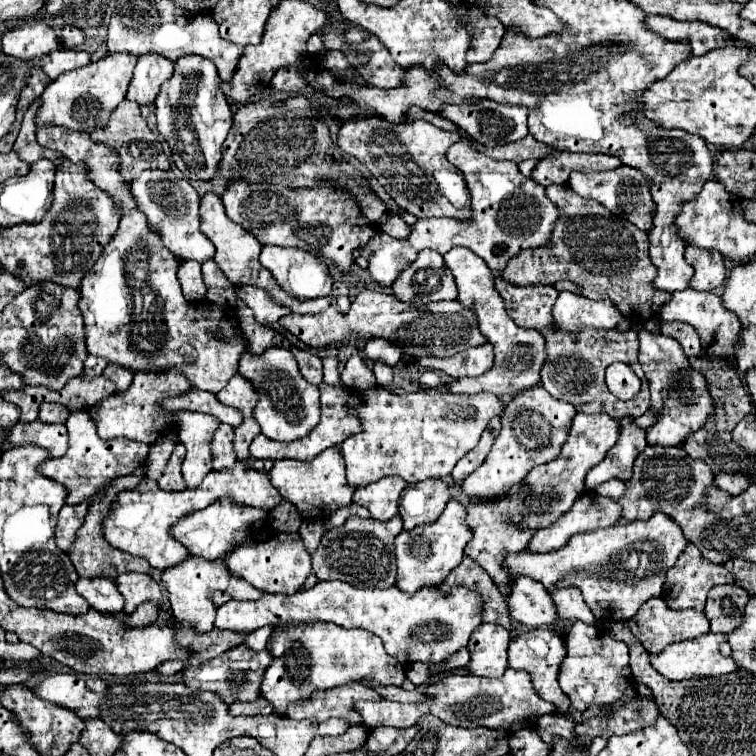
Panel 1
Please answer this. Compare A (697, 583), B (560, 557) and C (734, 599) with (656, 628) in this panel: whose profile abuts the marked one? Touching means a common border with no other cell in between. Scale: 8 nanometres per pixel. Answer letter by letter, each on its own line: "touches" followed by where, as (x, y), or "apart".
A: touches (679, 609)
B: touches (641, 605)
C: touches (708, 620)

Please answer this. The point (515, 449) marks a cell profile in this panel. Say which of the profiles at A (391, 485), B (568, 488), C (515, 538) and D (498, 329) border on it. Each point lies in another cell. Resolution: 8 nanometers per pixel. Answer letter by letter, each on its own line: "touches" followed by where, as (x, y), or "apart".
A: apart
B: touches (554, 458)
C: touches (494, 498)
D: touches (527, 389)

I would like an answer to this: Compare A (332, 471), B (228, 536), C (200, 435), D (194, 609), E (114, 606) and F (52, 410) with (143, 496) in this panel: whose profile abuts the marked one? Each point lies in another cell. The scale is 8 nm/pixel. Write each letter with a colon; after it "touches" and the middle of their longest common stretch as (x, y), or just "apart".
A: touches (274, 486)
B: touches (204, 508)
C: touches (200, 482)
D: touches (176, 564)
E: apart
F: apart

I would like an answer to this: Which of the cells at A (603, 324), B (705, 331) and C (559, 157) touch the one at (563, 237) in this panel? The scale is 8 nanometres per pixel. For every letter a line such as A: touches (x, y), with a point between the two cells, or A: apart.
A: touches (604, 299)
B: touches (665, 302)
C: touches (555, 183)

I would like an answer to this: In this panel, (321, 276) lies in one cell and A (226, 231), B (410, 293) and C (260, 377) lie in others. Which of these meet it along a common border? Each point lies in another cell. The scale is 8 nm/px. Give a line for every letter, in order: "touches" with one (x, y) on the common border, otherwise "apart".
A: touches (274, 278)
B: apart
C: apart

